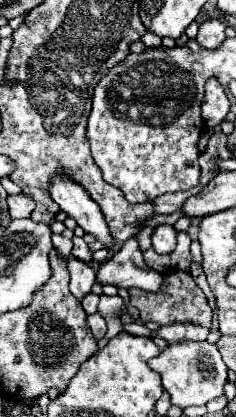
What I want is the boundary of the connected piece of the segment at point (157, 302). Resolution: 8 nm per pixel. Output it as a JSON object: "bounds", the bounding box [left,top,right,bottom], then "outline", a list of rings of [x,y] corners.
{"bounds":[129,269,211,327],"outline":[[[175,269],[167,273],[167,285],[159,293],[147,293],[141,289],[131,289],[129,291],[131,307],[139,311],[139,319],[143,323],[153,321],[157,325],[175,325],[175,323],[193,323],[201,327],[211,327],[211,307],[207,303],[205,293],[197,287],[193,275],[189,271]]]}

